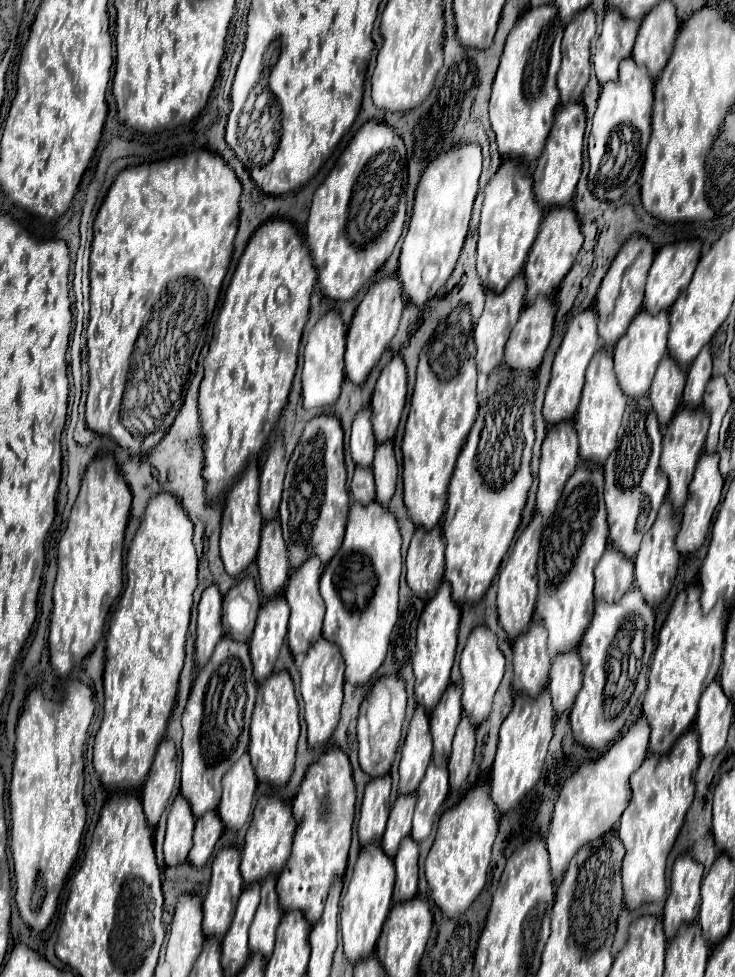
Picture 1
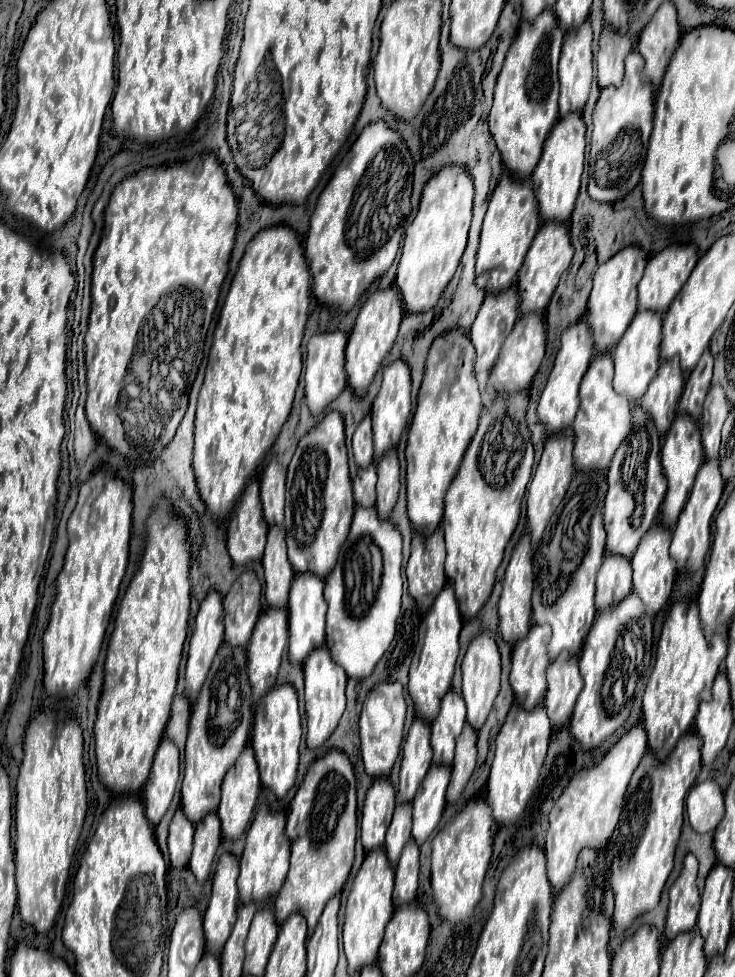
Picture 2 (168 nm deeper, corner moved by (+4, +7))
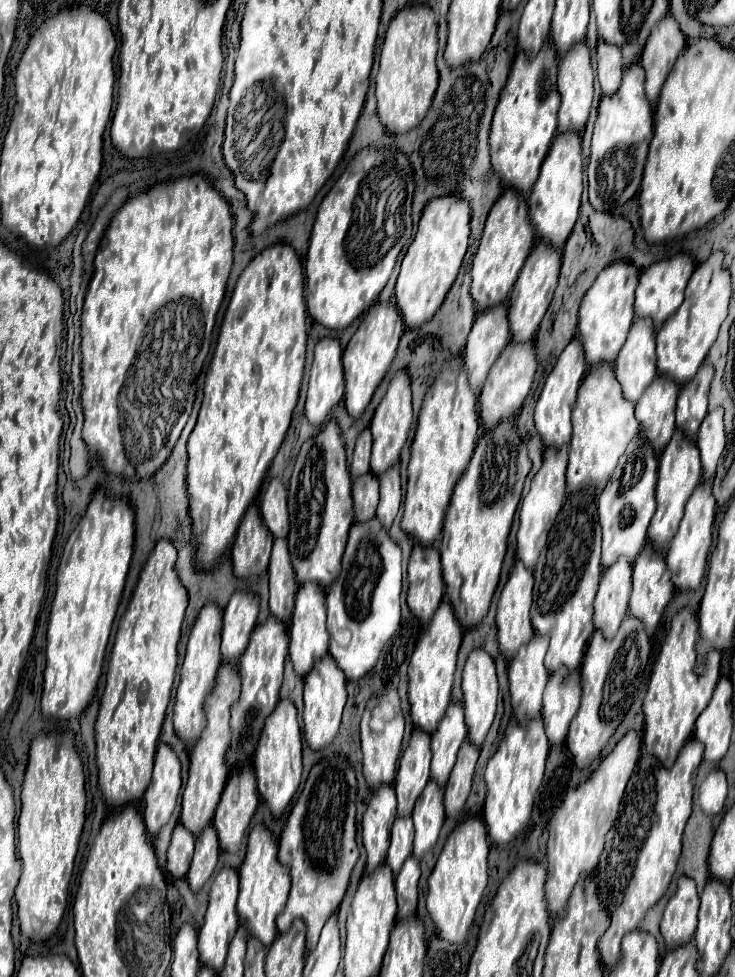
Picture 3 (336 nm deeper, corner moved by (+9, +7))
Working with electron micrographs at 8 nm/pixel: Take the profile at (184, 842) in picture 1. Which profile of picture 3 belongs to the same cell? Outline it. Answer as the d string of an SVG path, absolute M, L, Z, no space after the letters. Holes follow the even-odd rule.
M178 823L172 833L172 841L168 847L168 865L166 865L168 873L174 879L186 877L192 853L194 853L194 835L188 833L188 829L184 829L182 823Z

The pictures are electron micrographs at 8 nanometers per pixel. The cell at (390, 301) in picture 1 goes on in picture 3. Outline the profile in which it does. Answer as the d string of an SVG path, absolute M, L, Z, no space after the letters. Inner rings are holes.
M376 303L370 307L370 311L364 315L364 321L360 323L358 331L350 339L348 347L344 349L344 377L346 377L346 395L344 395L344 405L348 409L348 415L352 419L358 419L364 409L368 407L376 387L384 379L386 371L390 369L396 349L400 343L400 337L404 333L404 321L400 311L392 303Z

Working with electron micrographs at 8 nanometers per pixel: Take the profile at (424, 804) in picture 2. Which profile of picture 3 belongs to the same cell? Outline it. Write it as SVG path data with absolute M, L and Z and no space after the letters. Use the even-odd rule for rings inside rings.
M428 781L426 789L416 801L412 819L416 827L416 839L414 839L414 857L422 859L422 855L432 849L438 841L438 833L444 825L444 789L436 785L436 781Z

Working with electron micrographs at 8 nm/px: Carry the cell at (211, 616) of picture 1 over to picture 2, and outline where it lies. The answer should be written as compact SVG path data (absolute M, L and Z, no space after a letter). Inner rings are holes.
M209 591L195 617L195 629L189 639L189 657L185 673L185 693L195 701L211 661L223 643L223 605L217 591Z

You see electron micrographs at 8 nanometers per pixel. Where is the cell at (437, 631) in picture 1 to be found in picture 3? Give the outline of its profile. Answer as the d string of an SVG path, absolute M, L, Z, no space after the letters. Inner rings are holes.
M442 603L426 629L426 633L416 643L414 655L408 665L408 679L410 679L410 715L416 727L426 733L434 733L440 719L446 713L446 707L452 699L452 683L454 683L454 669L456 669L456 655L462 641L462 627L454 617L450 603Z

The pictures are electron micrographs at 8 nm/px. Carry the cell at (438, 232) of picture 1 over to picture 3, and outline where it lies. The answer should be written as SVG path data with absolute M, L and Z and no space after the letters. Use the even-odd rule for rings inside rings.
M438 197L432 199L422 213L416 237L408 247L402 269L396 283L396 303L408 329L420 329L430 321L446 299L456 275L460 271L462 259L468 249L470 235L470 207L468 201L460 197Z

